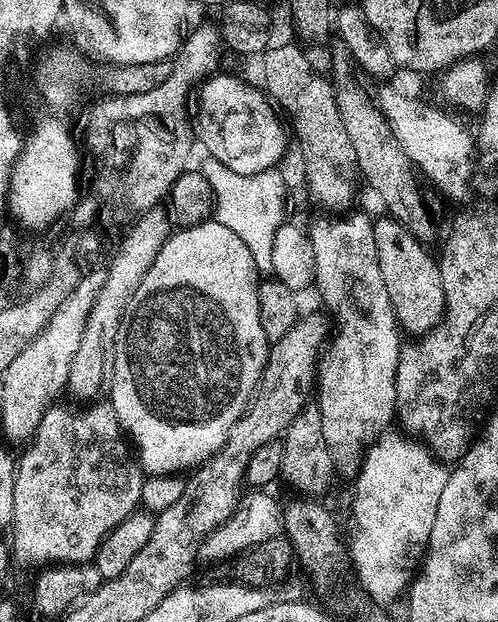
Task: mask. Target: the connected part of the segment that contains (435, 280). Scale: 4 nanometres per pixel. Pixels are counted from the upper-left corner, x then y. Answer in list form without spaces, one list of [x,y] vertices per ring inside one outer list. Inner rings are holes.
[[[389,215],[376,217],[372,231],[374,247],[378,253],[378,267],[382,271],[382,283],[386,283],[386,295],[390,295],[397,326],[401,330],[423,335],[444,314],[444,292],[437,258],[428,254],[429,246],[419,241],[401,222]]]

